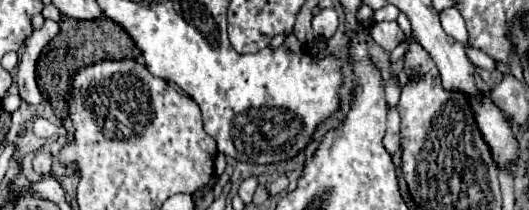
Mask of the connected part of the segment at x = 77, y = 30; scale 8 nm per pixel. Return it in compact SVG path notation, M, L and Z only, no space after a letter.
M68 16L60 18L60 32L48 42L48 46L42 50L38 64L36 64L36 78L38 88L42 92L42 98L48 100L56 110L64 108L70 90L72 80L78 70L96 64L100 60L120 60L120 58L140 58L140 50L136 48L134 40L128 36L128 32L116 24L114 20L102 16L98 20L74 20Z

